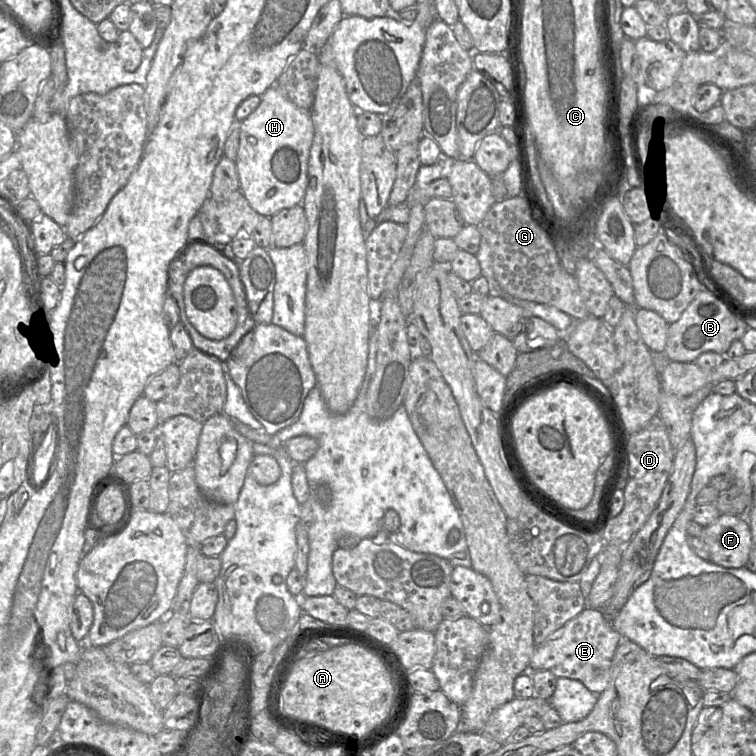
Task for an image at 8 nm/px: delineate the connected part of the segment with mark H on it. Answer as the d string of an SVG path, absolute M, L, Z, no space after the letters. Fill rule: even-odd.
M277 86L268 88L261 102L243 122L239 123L240 147L236 159L240 190L250 206L261 216L272 217L285 208L301 205L307 187L310 148L314 138L314 124L309 110L297 107Z

